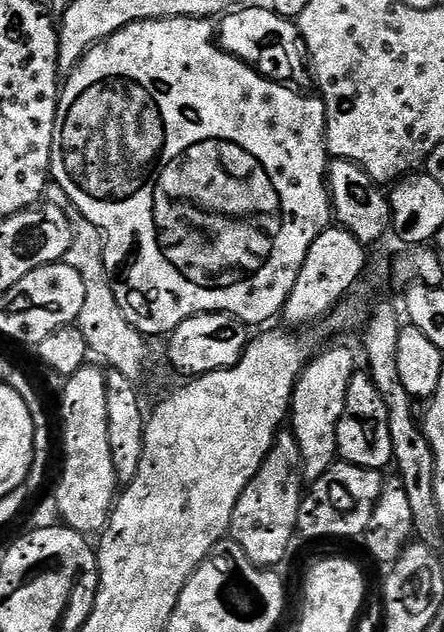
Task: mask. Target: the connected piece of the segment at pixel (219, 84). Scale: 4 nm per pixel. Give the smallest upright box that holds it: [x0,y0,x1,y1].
[51,16,333,338]

